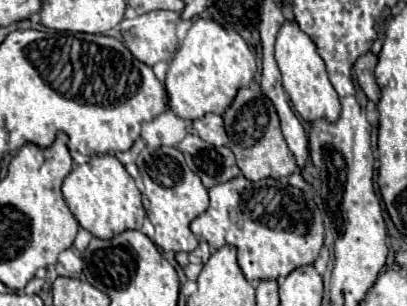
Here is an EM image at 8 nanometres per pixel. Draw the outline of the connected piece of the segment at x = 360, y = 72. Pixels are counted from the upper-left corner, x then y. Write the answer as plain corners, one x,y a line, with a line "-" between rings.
368,52
366,56
360,56
360,60
356,62
356,78
358,78
360,88
366,92
368,100
378,102
380,100
380,88
378,88
376,78
374,78
374,68
376,68
376,56
374,54

